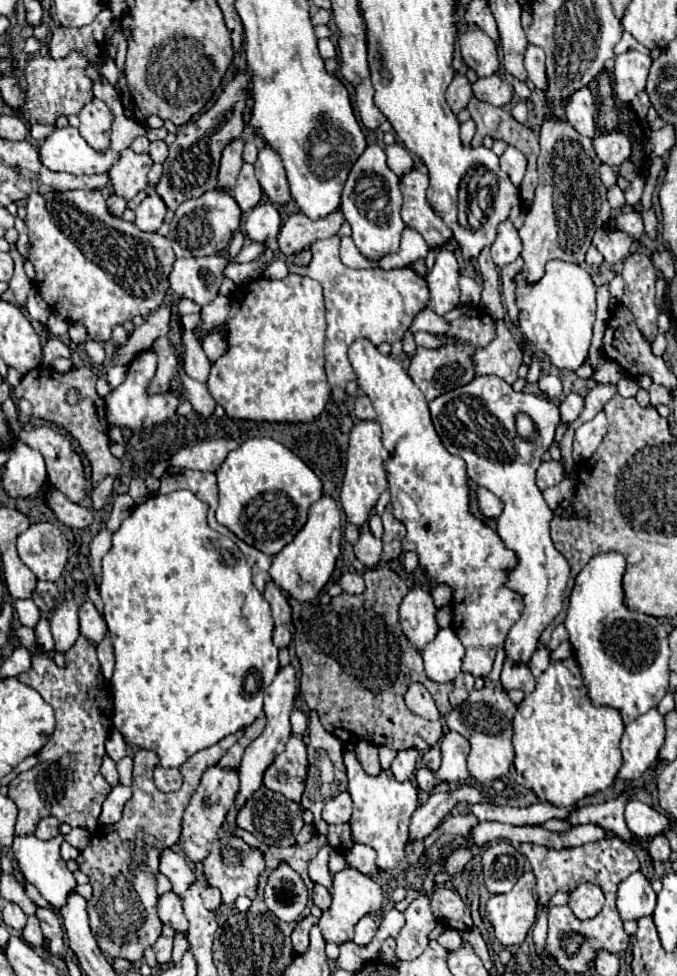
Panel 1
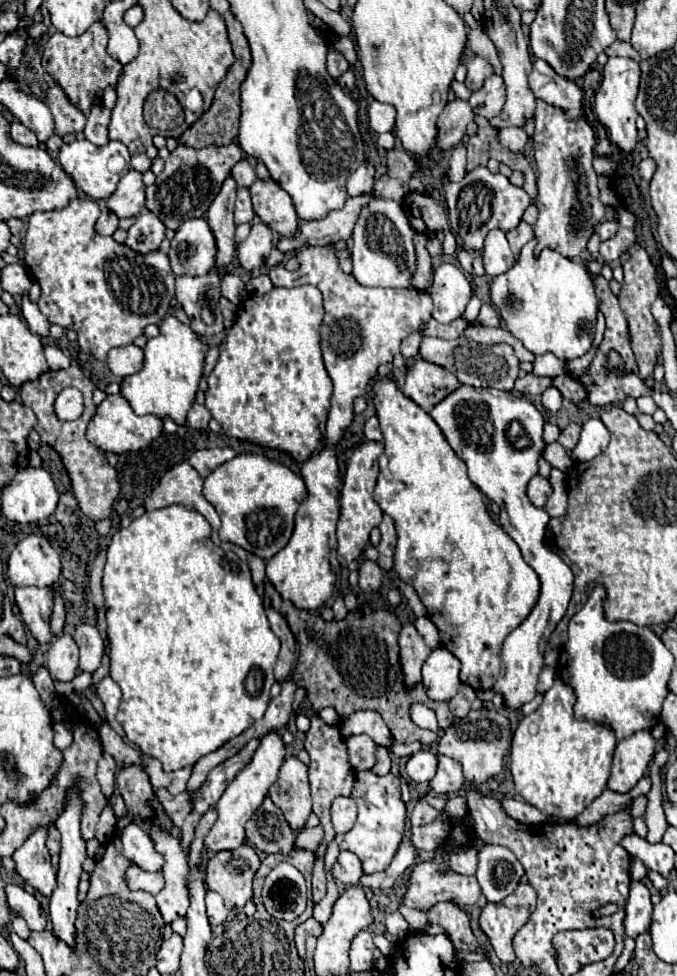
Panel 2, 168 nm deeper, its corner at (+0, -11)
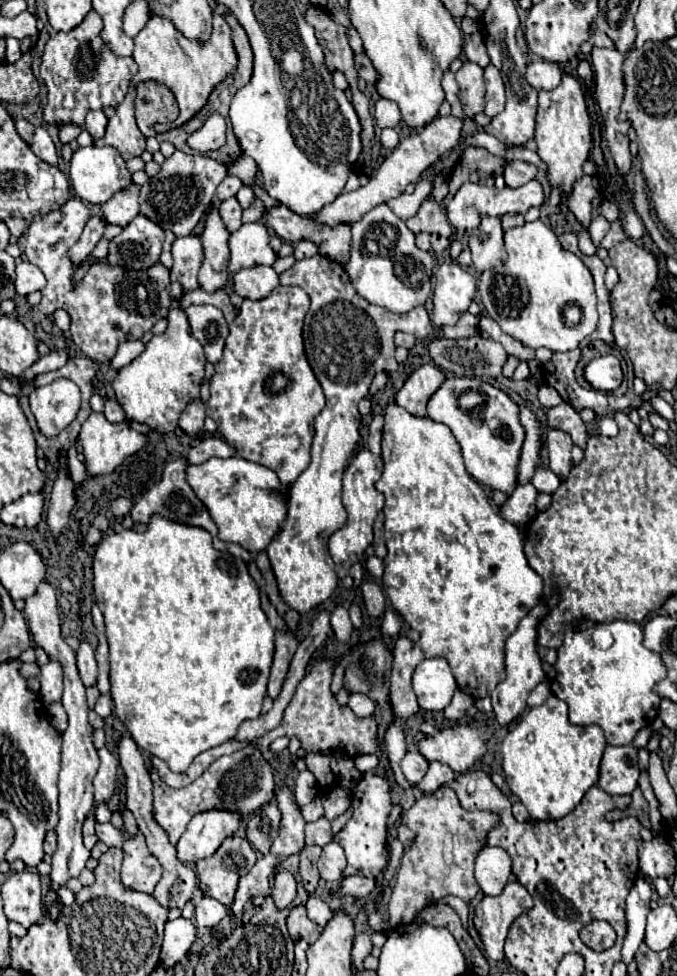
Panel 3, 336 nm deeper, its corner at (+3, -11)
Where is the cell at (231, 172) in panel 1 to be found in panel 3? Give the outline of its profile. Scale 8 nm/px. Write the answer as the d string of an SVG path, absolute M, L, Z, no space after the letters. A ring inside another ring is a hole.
M212 205L206 215L206 225L202 233L202 245L204 245L204 263L200 269L200 287L204 291L216 291L222 289L228 281L228 249L230 233L218 213L218 207Z

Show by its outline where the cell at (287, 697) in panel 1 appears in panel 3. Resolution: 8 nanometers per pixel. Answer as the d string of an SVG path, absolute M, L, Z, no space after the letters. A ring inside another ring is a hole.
M210 809L194 815L176 845L178 859L184 863L196 863L198 859L212 857L224 839L238 831L240 823L242 815L238 811Z

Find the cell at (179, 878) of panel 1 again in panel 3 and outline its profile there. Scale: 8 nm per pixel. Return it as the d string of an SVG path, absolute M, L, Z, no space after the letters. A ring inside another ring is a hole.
M96 823L96 835L98 835L98 839L104 841L108 847L120 847L120 849L122 849L122 845L124 845L128 839L134 837L132 833L128 833L128 831L124 831L124 829L118 829L118 827L114 827L112 823Z

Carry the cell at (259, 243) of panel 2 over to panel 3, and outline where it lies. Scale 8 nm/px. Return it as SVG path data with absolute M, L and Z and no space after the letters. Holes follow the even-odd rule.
M246 223L238 231L230 235L230 273L240 269L248 269L254 265L272 265L276 261L276 253L268 245L268 231L264 223Z

